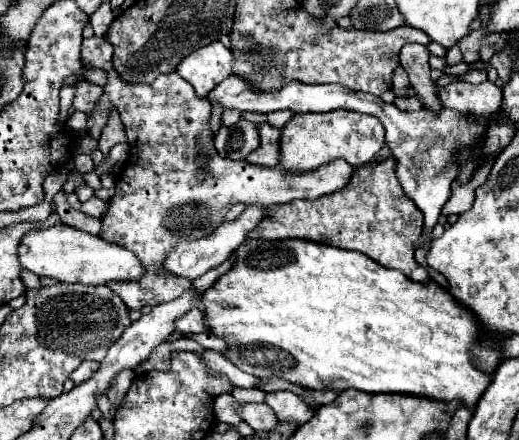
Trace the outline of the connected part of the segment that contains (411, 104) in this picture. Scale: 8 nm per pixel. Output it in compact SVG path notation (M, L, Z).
M416 96L409 98L396 97L394 104L402 111L417 111L422 109L422 102Z

